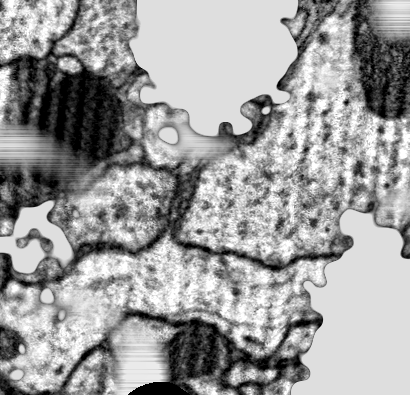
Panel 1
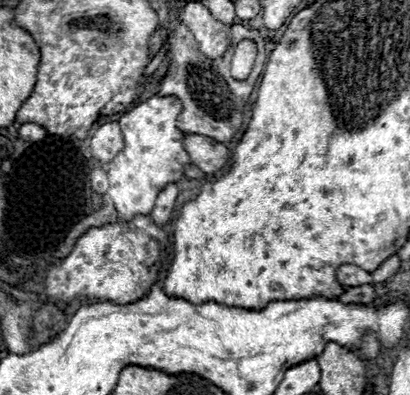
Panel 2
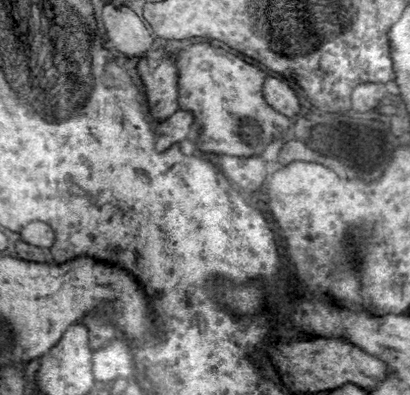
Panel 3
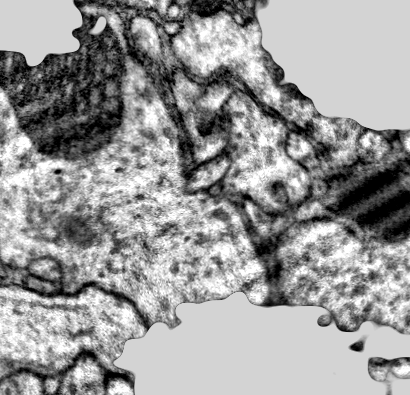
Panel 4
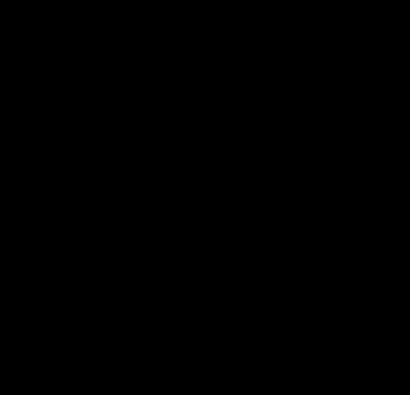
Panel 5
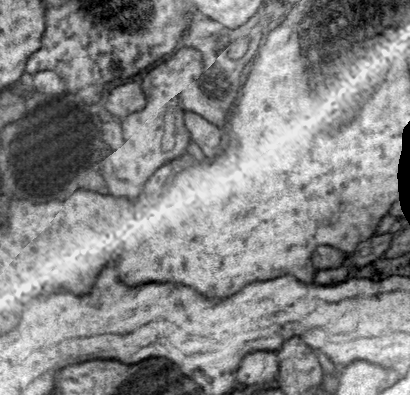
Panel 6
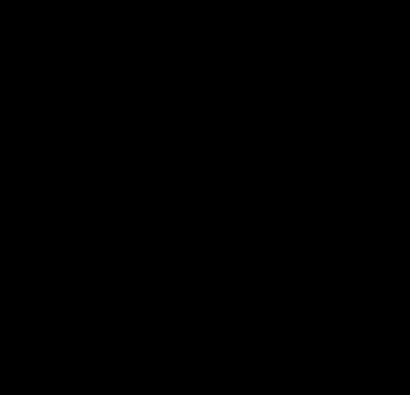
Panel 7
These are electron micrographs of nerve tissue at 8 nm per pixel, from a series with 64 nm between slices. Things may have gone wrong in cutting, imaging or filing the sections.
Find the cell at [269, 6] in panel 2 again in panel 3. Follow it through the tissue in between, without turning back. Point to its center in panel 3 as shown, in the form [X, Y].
[126, 31]

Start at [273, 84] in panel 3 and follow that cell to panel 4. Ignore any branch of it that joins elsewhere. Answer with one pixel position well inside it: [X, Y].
[298, 147]

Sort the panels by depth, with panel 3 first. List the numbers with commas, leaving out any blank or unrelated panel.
3, 4, 6, 1, 2

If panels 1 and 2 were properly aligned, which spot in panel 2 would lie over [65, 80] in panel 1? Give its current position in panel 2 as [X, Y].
[31, 151]

